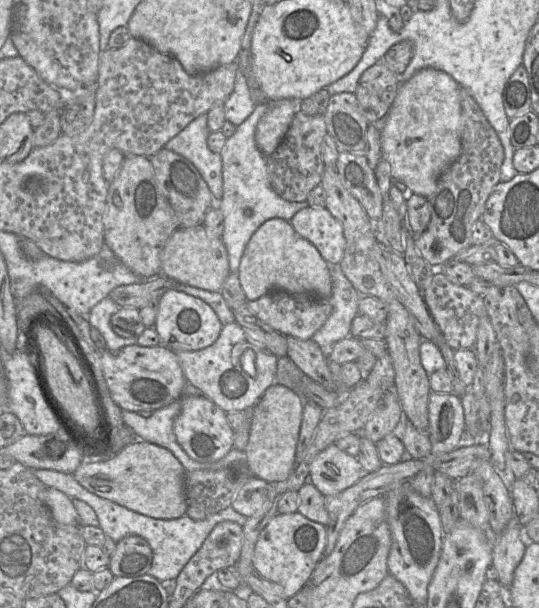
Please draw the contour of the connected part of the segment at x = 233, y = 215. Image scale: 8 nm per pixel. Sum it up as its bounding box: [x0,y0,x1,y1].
[219,71,309,275]

